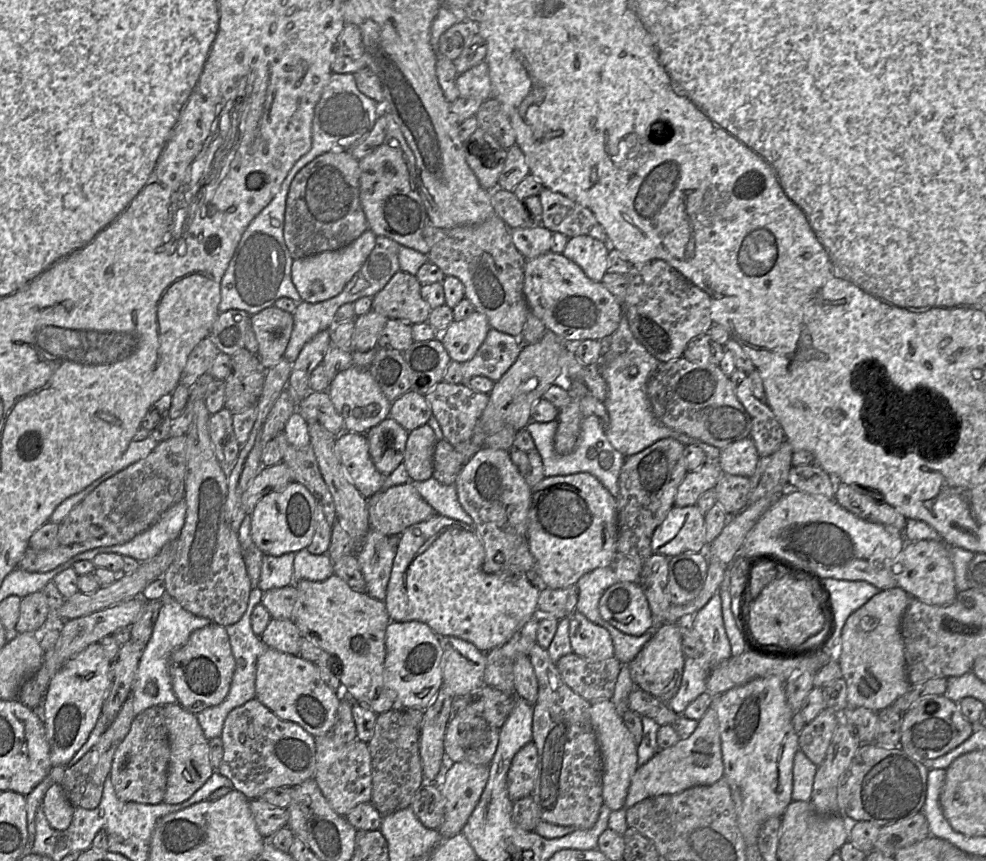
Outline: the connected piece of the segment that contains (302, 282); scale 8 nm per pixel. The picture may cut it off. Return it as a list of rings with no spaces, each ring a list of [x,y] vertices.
[[[367,229],[356,240],[343,248],[294,259],[291,266],[291,279],[302,300],[308,303],[318,303],[338,295],[360,270],[373,250],[375,242],[376,235]]]

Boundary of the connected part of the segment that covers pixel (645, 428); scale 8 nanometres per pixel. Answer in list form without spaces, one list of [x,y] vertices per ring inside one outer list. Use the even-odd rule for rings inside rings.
[[[624,306],[619,326],[605,342],[605,345],[610,341],[625,341],[627,344],[627,349],[622,354],[618,355],[608,364],[603,364],[600,368],[601,375],[608,385],[608,394],[603,403],[609,415],[609,423],[605,429],[605,433],[611,445],[625,457],[629,457],[641,452],[661,439],[674,438],[684,446],[699,446],[706,454],[708,461],[717,462],[721,453],[720,449],[689,437],[686,434],[676,432],[659,423],[654,417],[647,395],[647,382],[658,369],[661,362],[634,338],[629,327]],[[632,365],[638,368],[638,373],[634,377],[630,377],[628,374],[628,368]]]

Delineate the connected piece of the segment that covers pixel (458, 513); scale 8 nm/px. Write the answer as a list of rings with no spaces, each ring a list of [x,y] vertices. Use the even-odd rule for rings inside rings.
[[[434,477],[424,481],[410,482],[436,513],[474,526],[472,517],[459,502],[455,484],[445,485]]]

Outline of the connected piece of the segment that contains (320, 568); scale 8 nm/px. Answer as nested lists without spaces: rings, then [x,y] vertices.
[[[307,549],[295,553],[293,562],[294,581],[324,581],[333,574],[333,561],[328,554],[314,555]]]

